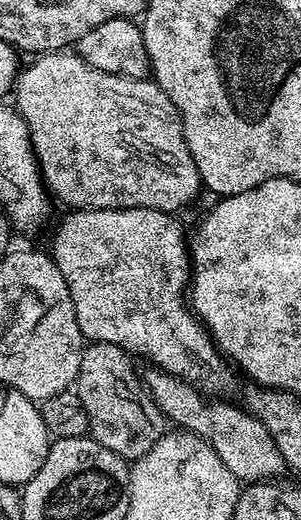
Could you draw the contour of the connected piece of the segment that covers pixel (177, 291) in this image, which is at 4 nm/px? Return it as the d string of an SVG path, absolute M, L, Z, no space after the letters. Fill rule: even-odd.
M154 208L87 209L71 216L72 222L64 222L57 228L52 238L50 257L56 262L58 272L62 272L66 288L70 288L74 316L78 316L78 328L84 333L85 339L89 343L114 344L137 359L149 358L155 369L178 376L205 396L217 400L231 399L241 379L233 363L221 354L211 334L204 329L204 323L192 313L186 297L192 264L190 242L186 230L184 234L176 219L179 217L175 213Z

